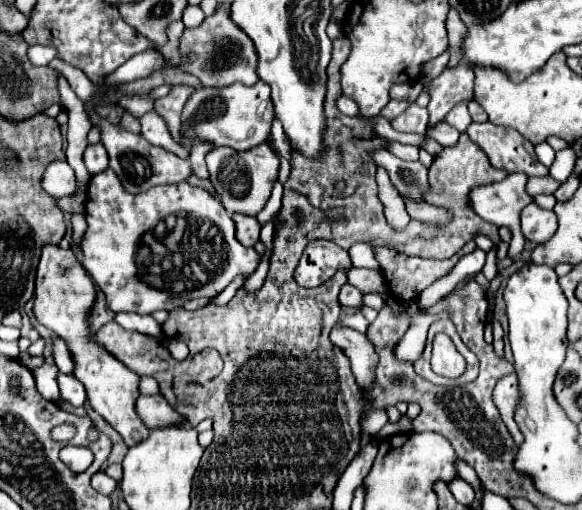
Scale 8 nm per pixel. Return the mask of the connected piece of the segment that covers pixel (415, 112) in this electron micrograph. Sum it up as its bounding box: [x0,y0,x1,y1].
[392,104,428,134]

